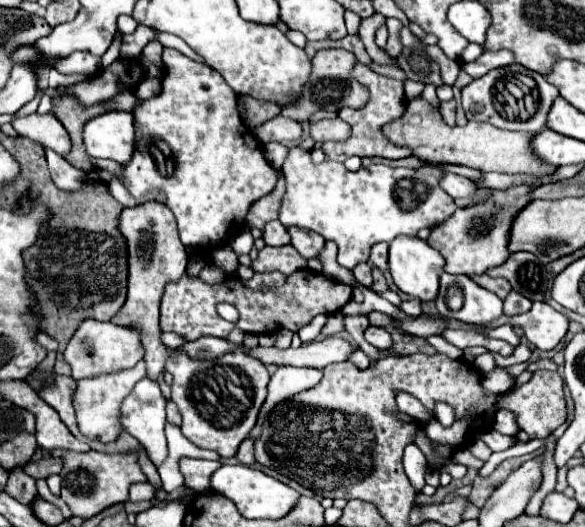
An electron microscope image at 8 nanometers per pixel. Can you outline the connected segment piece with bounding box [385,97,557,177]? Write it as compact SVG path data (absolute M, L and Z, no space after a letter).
M423 97L407 103L407 111L401 119L395 119L385 127L385 135L393 139L393 143L401 143L413 147L413 155L427 163L455 163L465 165L479 171L497 171L497 173L529 173L535 177L553 175L557 171L555 165L543 161L535 155L531 141L535 133L521 131L503 131L489 123L469 121L467 125L449 127L437 107L431 107Z

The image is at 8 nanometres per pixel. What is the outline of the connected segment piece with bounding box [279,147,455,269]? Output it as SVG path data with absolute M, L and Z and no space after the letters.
M291 147L289 155L281 167L285 177L285 195L279 205L279 221L285 227L301 227L319 233L323 239L331 239L339 247L337 261L345 269L353 269L357 263L369 259L369 249L379 243L391 243L399 235L417 235L423 227L433 227L443 223L453 215L455 203L453 197L445 195L439 187L439 177L443 175L437 167L419 167L419 169L393 169L387 165L361 167L359 171L347 171L337 161L323 161L315 165L309 151L301 147Z

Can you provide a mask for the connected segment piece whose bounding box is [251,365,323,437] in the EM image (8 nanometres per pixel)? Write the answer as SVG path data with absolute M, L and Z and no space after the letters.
M289 365L277 367L277 371L271 375L269 395L259 413L257 427L251 431L251 437L257 437L257 431L261 431L261 419L265 419L265 415L269 415L269 411L277 403L281 403L281 399L285 399L289 395L297 395L297 391L305 391L305 389L317 385L321 381L321 377L323 377L323 373L313 367L289 367Z

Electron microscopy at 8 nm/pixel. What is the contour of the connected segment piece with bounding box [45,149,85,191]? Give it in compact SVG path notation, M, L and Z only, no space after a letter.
M45 149L45 157L47 157L47 165L51 171L51 179L59 189L65 191L75 191L81 185L81 179L85 179L85 173L77 167L73 167L71 163L67 163L61 155L57 155L51 149Z

